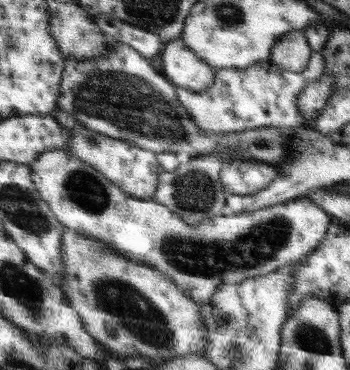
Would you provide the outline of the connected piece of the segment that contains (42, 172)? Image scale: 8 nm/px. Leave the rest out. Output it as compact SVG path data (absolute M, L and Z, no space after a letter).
M45 151L41 153L40 159L29 166L33 184L40 191L40 196L66 228L99 243L105 243L109 249L139 265L149 265L157 269L159 273L167 275L183 291L183 295L199 304L209 303L217 289L225 284L234 285L253 277L272 274L273 271L311 254L327 237L331 223L331 217L324 208L314 201L299 198L257 211L213 217L193 226L185 223L181 216L164 204L129 196L123 188L117 187L117 184L97 171L92 164L85 163L69 151Z

